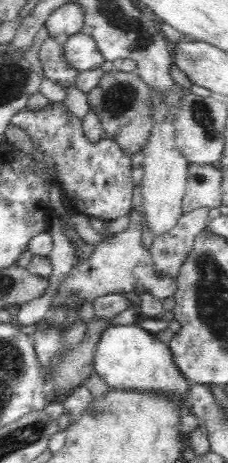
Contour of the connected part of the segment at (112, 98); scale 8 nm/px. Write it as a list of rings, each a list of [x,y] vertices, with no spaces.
[[[105,71],[99,76],[97,86],[91,88],[87,95],[89,106],[100,118],[104,133],[109,138],[114,138],[127,154],[137,152],[146,144],[153,128],[154,104],[150,89],[136,71]]]

